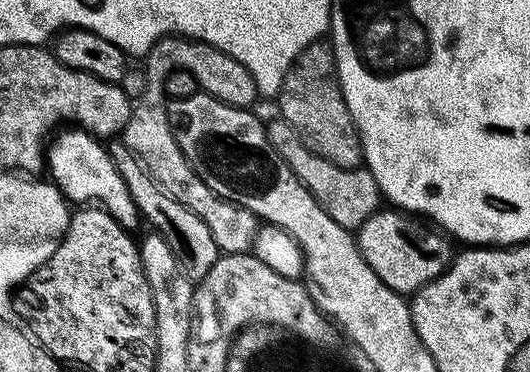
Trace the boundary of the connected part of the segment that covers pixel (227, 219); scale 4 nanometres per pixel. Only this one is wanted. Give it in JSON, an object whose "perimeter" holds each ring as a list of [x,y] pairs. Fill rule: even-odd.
{"perimeter":[[[171,34],[162,36],[150,47],[144,57],[142,69],[145,74],[144,92],[135,97],[131,105],[129,121],[122,133],[123,143],[142,159],[150,177],[163,190],[172,198],[176,198],[176,202],[188,206],[188,210],[192,210],[192,214],[196,214],[196,218],[200,218],[204,221],[204,226],[212,230],[212,238],[219,253],[250,252],[260,227],[258,217],[253,216],[246,208],[241,208],[239,204],[214,195],[206,181],[198,177],[194,168],[184,158],[183,151],[172,134],[166,109],[166,80],[168,75],[176,70],[188,70],[192,78],[196,78],[201,91],[207,92],[217,100],[223,100],[228,106],[253,109],[254,103],[259,103],[260,97],[248,66],[236,62],[232,54],[224,54],[224,50],[218,50],[202,40]]]}

